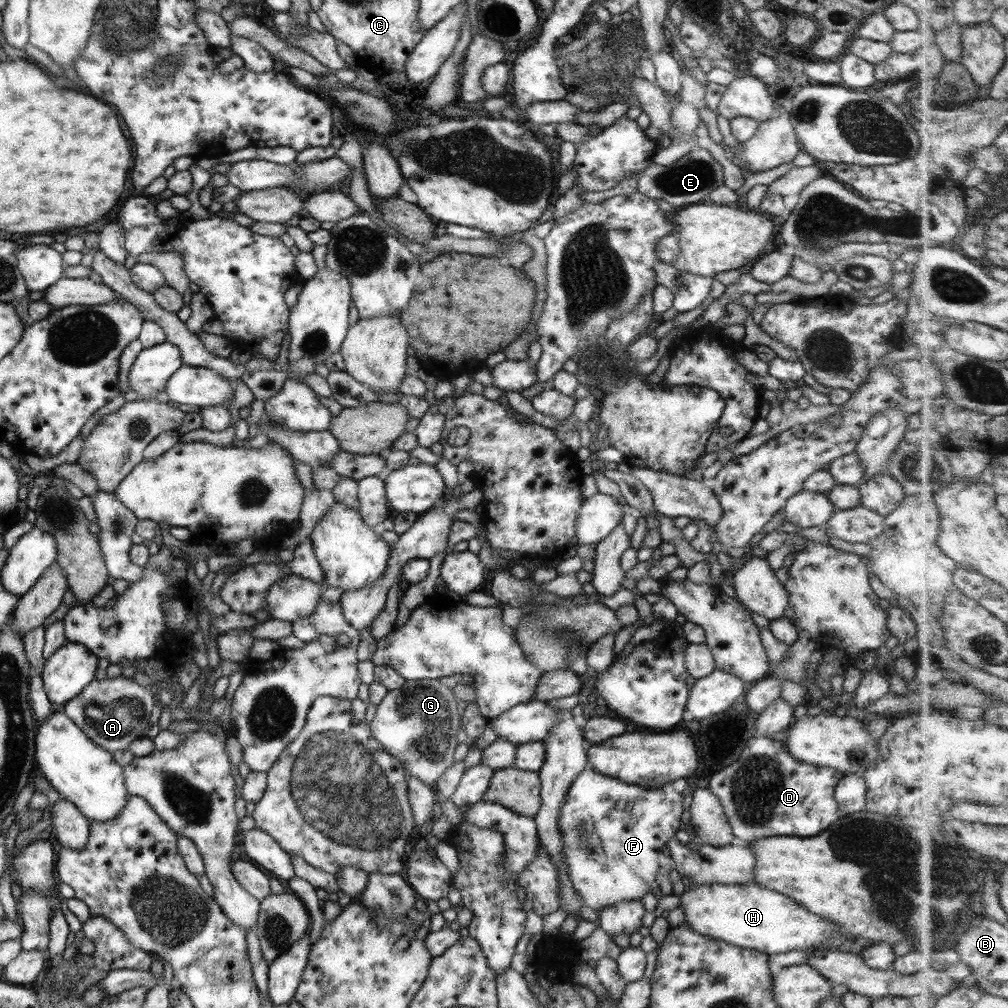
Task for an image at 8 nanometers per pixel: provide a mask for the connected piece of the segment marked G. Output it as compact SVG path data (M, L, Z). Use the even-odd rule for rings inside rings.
M421 679L406 680L401 688L387 691L377 705L369 726L379 746L401 763L406 774L414 776L419 782L433 788L435 781L454 763L453 751L458 745L455 734L459 728L459 722L457 700L451 688L441 685L438 679Z

